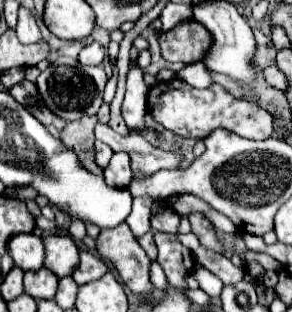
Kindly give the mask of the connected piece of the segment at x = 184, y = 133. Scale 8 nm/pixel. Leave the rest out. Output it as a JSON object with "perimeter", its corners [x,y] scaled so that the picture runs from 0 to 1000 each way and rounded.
{"perimeter":[[[610,247],[568,266],[541,260],[507,292],[507,356],[534,394],[616,439],[705,446],[747,407],[877,452],[932,439],[932,375],[918,375],[911,356],[884,356],[877,324],[808,317],[740,266],[712,285],[658,285],[637,260],[616,260]]]}

